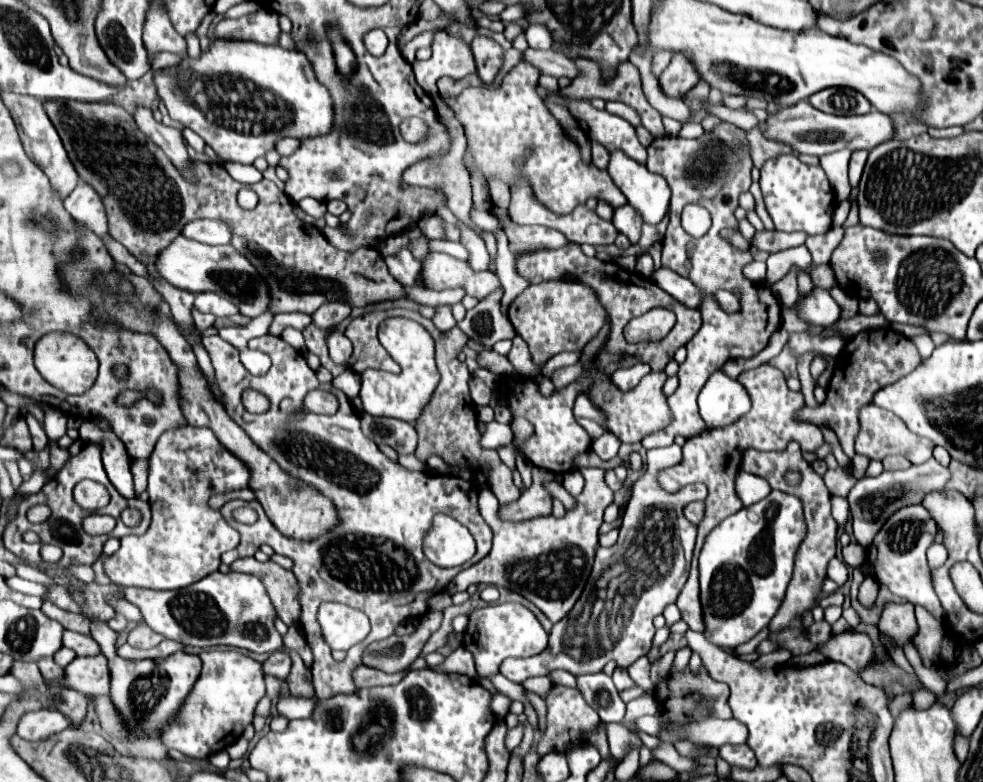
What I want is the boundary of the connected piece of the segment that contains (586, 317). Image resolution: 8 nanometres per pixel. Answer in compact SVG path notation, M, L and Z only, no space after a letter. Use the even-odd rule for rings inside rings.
M542 282L528 286L520 296L516 296L508 308L508 318L518 336L530 346L532 358L538 364L544 364L554 354L564 350L582 350L592 336L606 324L606 312L594 292L574 282Z

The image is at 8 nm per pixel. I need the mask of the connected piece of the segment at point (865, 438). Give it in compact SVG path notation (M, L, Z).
M868 404L868 406L860 408L858 420L860 420L860 432L856 436L856 452L858 454L864 454L872 460L882 460L890 454L900 454L900 456L906 456L912 464L922 464L932 458L932 450L936 444L932 444L928 438L912 434L904 426L904 422L898 416L894 416L892 412L886 412L874 404Z

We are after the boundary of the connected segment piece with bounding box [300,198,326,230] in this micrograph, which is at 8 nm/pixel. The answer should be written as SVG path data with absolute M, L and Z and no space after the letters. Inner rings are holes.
M305 198L300 202L304 212L308 212L314 220L316 220L316 226L322 230L324 228L324 214L326 214L326 204L313 198Z

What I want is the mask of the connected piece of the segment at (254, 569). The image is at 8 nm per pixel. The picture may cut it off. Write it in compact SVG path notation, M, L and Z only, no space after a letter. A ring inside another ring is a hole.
M252 556L232 562L232 570L260 576L262 582L266 584L266 590L272 598L272 604L274 604L280 620L286 626L298 626L298 616L300 616L298 588L296 588L296 578L290 570L284 570L270 560L258 562Z

